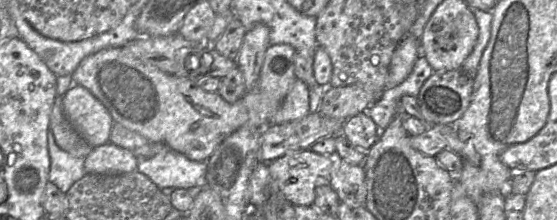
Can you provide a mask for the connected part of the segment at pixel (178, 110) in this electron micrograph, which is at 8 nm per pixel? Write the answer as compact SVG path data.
M275 44L265 51L257 84L234 103L225 101L218 92L202 90L191 79L179 78L135 57L125 47L107 48L84 58L71 74L74 84L86 88L107 109L114 123L134 131L147 140L163 143L192 161L206 161L219 144L243 125L265 128L291 89L295 75L295 49Z

